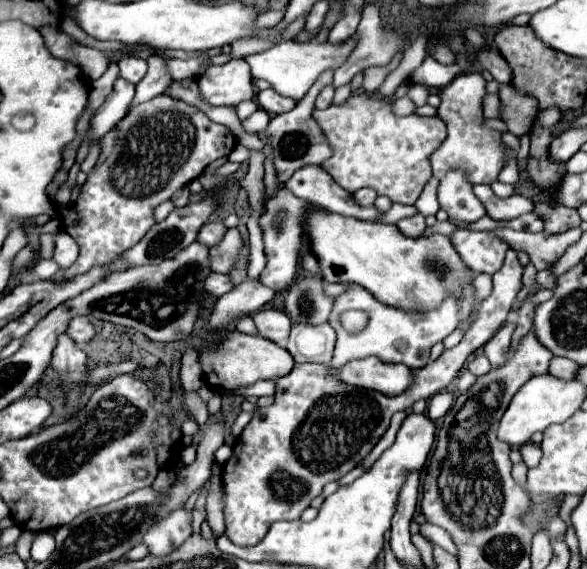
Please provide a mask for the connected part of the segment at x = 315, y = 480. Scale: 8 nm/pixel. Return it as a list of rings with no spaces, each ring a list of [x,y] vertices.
[[[508,250],[504,266],[494,274],[492,294],[482,302],[476,322],[470,326],[470,330],[464,334],[464,338],[460,340],[458,346],[454,346],[452,350],[444,350],[444,354],[438,360],[416,370],[416,382],[404,394],[386,396],[386,394],[380,394],[374,390],[344,384],[342,380],[338,380],[334,376],[334,372],[328,364],[314,364],[314,362],[296,364],[296,370],[292,370],[292,374],[278,378],[276,392],[274,392],[274,404],[270,404],[266,408],[256,408],[250,424],[244,428],[242,436],[234,442],[232,458],[222,468],[222,482],[224,482],[224,490],[226,490],[226,510],[224,510],[226,536],[232,538],[232,542],[236,542],[240,546],[254,546],[266,536],[270,524],[274,524],[276,520],[300,518],[302,510],[308,508],[316,496],[320,496],[322,488],[328,482],[342,478],[346,472],[356,468],[370,454],[370,450],[376,446],[376,442],[388,430],[390,418],[394,412],[406,410],[416,400],[422,400],[422,398],[428,400],[434,394],[448,388],[450,382],[458,376],[466,358],[472,352],[476,352],[478,348],[482,348],[498,332],[498,328],[506,322],[506,316],[514,304],[514,298],[522,288],[522,272],[524,272],[524,266],[518,262],[516,252]]]

